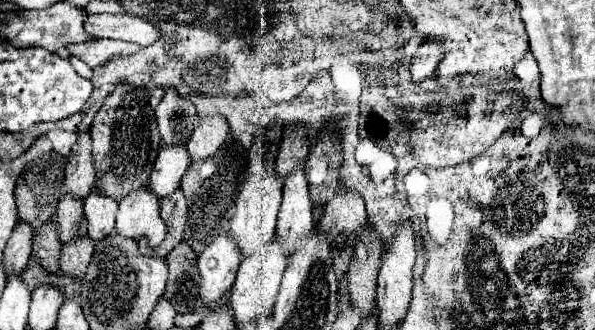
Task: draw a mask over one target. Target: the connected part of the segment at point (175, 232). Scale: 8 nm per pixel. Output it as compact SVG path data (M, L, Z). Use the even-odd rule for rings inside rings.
M180 188L172 196L168 196L166 200L160 200L160 214L162 214L162 220L166 224L166 238L164 238L164 242L160 246L152 248L146 242L146 238L140 238L138 246L140 246L140 252L142 254L166 258L166 254L178 242L182 242L182 234L184 234L184 228L186 228L188 208L186 208L186 198L184 198L184 194L182 194Z

